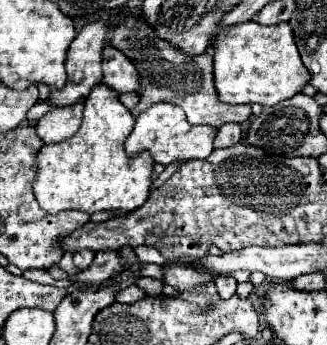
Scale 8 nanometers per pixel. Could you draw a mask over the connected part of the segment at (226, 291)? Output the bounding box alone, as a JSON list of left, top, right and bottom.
[214,276,236,300]

